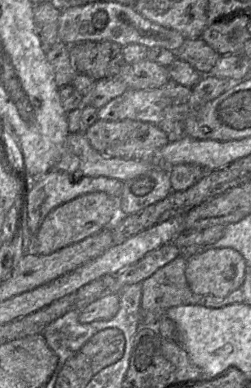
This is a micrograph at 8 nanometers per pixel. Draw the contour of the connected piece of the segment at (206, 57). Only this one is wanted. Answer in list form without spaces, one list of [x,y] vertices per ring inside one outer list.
[[[202,38],[185,39],[176,51],[176,57],[188,62],[202,75],[209,75],[220,54],[211,48]]]

